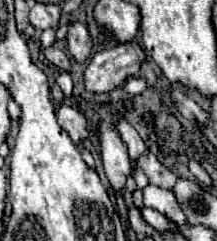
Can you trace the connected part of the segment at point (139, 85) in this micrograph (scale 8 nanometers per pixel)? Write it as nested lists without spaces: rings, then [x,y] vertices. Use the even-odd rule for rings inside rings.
[[[132,77],[127,79],[125,91],[131,96],[142,94],[146,90],[146,81],[142,78]]]

